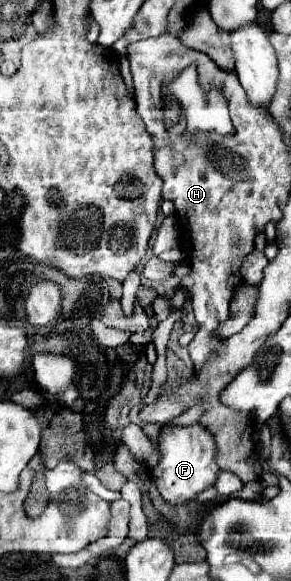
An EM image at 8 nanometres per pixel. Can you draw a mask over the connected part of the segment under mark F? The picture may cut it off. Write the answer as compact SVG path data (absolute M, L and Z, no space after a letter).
M199 425L171 427L171 429L163 427L159 443L161 443L161 461L153 469L153 479L165 501L169 501L171 505L187 503L197 493L205 491L215 483L219 467L215 463L215 441L211 439L209 431L205 431Z

